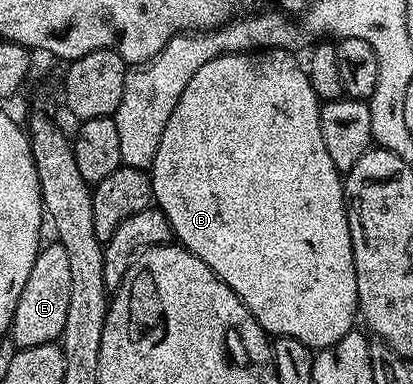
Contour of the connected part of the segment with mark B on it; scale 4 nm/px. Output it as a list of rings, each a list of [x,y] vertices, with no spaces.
[[[270,48],[264,52],[219,56],[218,58],[210,60],[207,64],[203,64],[203,68],[199,68],[199,72],[195,72],[195,76],[191,76],[191,84],[187,84],[187,88],[183,88],[183,96],[179,96],[179,104],[175,104],[175,112],[171,112],[171,120],[167,120],[167,128],[163,128],[163,136],[157,145],[155,160],[151,167],[153,202],[155,203],[156,209],[162,210],[167,216],[167,220],[173,229],[173,238],[176,239],[180,245],[184,246],[185,249],[190,250],[195,256],[199,256],[199,260],[203,260],[203,264],[207,264],[218,274],[223,280],[223,284],[227,284],[241,297],[245,307],[253,313],[253,318],[264,330],[266,330],[266,332],[270,335],[280,336],[282,338],[303,340],[303,344],[307,344],[311,348],[324,348],[331,344],[335,344],[345,333],[354,329],[355,319],[359,314],[359,307],[357,305],[357,277],[355,276],[355,264],[353,263],[351,232],[349,231],[349,221],[347,220],[347,212],[345,211],[345,187],[343,185],[343,178],[335,168],[335,164],[331,164],[331,155],[327,153],[327,148],[323,145],[323,132],[319,128],[321,108],[318,96],[313,90],[313,85],[309,83],[309,75],[303,69],[302,63],[300,66],[300,64],[288,54],[289,52],[290,51],[285,48]]]

